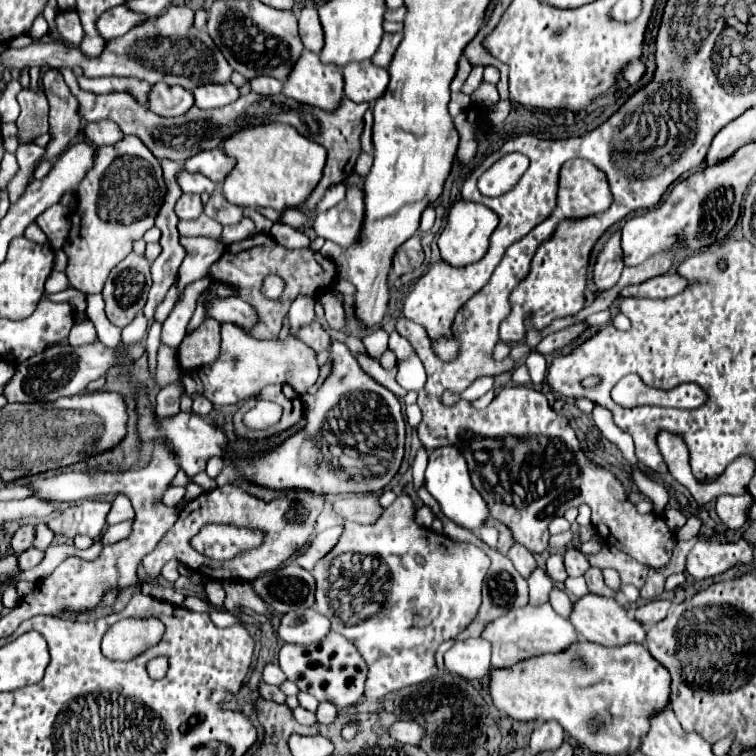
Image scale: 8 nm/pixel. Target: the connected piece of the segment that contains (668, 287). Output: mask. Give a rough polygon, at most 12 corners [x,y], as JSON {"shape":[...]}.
{"shape":[[676,271],[622,289],[622,297],[672,297],[686,287]]}

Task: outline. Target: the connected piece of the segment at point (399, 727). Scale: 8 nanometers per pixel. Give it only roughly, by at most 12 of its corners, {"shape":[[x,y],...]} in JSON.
{"shape":[[396,721],[388,729],[400,743],[418,745],[424,729],[414,721]]}

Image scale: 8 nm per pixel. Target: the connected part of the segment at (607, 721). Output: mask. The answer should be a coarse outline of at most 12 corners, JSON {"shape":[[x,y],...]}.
{"shape":[[576,641],[490,671],[514,721],[594,753],[638,751],[670,703],[640,643]]}

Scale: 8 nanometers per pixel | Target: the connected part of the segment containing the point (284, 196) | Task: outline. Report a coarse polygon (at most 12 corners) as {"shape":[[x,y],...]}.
{"shape":[[292,125],[244,127],[222,143],[238,207],[302,205],[326,149]]}

